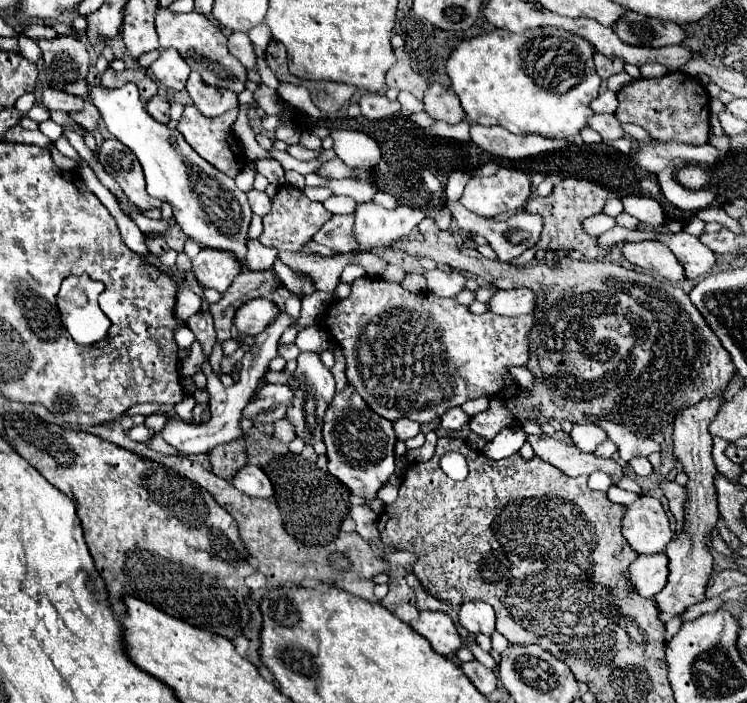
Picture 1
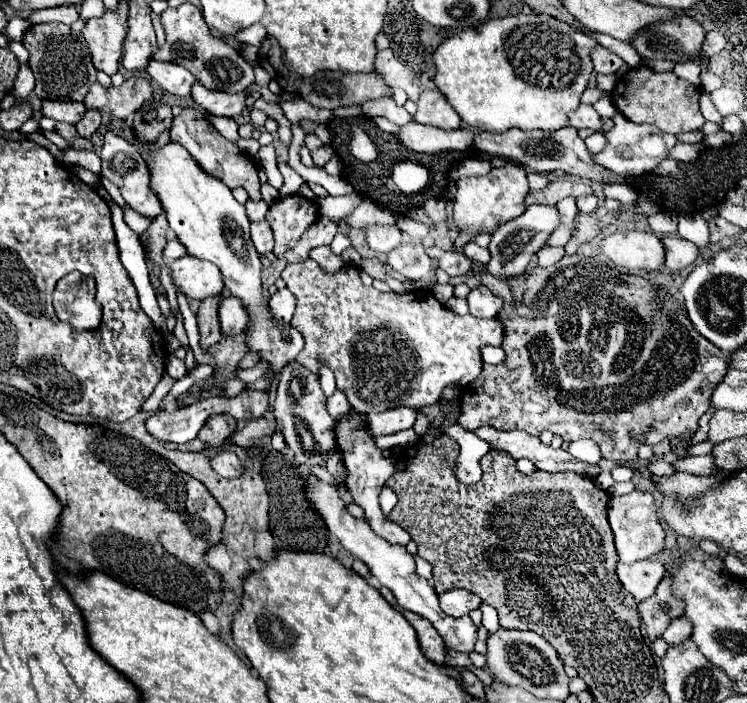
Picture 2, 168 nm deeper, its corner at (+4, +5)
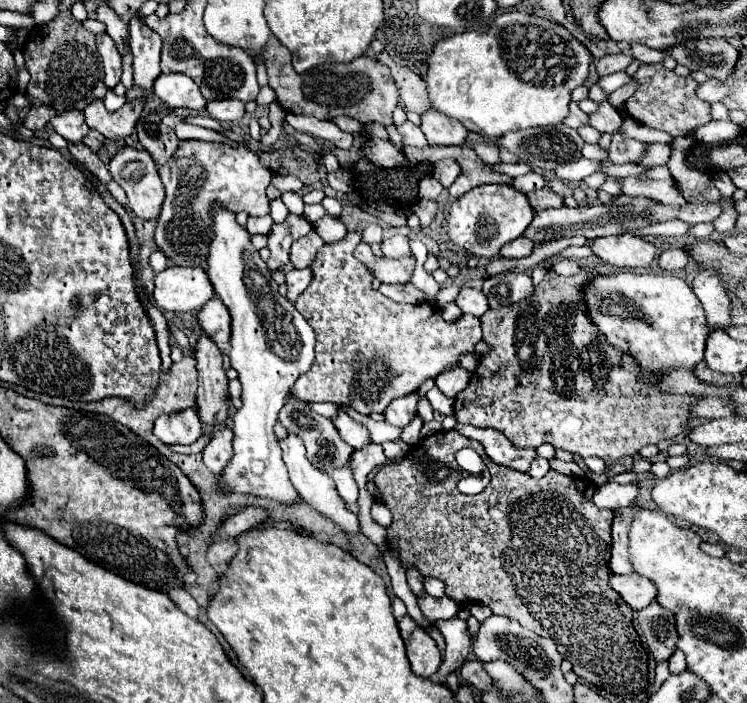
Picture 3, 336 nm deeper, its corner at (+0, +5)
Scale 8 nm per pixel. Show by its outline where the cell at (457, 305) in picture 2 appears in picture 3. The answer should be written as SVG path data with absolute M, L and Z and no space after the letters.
M449 302L449 304L441 306L441 316L443 316L443 320L447 320L447 322L455 322L455 320L461 316L461 310L457 308L455 302Z

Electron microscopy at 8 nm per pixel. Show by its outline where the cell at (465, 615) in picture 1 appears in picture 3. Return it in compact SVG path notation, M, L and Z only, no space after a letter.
M425 592L419 594L417 604L419 604L419 610L421 610L423 618L429 624L435 624L439 620L449 620L461 610L461 606L457 602L453 602L453 600L449 600L447 596L445 598L433 598L433 596L425 594Z

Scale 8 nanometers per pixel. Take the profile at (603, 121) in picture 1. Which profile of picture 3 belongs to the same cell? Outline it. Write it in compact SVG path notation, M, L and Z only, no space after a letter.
M571 102L571 104L569 104L569 114L567 114L567 118L563 120L563 124L567 124L569 128L585 126L585 124L587 124L587 114L581 112L575 102Z

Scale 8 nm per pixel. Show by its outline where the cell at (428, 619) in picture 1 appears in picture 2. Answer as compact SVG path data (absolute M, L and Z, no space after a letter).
M405 608L401 610L401 614L403 614L405 620L415 628L417 640L419 640L421 650L425 652L425 656L427 656L429 660L433 660L435 664L443 664L445 658L447 658L447 646L445 646L445 642L441 640L439 632L433 628L433 624L431 624L429 620L425 620L425 618L421 618L421 616L405 610Z

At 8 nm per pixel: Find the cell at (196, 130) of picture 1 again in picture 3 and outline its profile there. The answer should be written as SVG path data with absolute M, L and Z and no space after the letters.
M183 140L177 156L159 170L159 176L165 186L165 202L163 210L157 218L155 228L155 244L157 248L175 264L175 266L201 266L207 268L209 244L213 240L213 206L221 206L231 212L247 212L249 216L267 216L269 200L265 196L265 188L271 184L271 172L259 164L259 158L251 150L235 150L227 148L219 142L199 142L199 140Z

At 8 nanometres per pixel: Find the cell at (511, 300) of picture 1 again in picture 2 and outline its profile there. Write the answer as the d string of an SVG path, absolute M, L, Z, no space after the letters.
M477 286L467 296L469 312L477 318L495 318L503 308L503 298L495 296L489 288Z

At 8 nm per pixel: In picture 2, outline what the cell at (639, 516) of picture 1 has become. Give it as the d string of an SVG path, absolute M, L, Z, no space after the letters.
M633 490L627 496L611 498L609 502L609 524L615 534L615 546L619 554L619 562L631 564L637 560L645 560L655 556L665 548L665 530L659 522L659 512L653 494Z

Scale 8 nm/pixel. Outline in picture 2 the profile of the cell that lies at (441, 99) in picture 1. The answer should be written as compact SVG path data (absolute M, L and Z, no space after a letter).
M435 88L435 90L425 90L419 100L417 100L417 112L415 112L415 122L419 124L431 124L437 128L453 130L461 126L461 118L453 110L447 98Z

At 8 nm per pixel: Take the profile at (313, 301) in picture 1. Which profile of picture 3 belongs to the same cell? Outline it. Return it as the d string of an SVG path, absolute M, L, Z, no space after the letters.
M215 208L213 212L215 220L215 238L209 246L209 264L207 264L207 276L215 288L215 294L221 298L221 302L229 308L231 314L231 368L237 370L239 382L243 386L241 400L243 406L233 416L233 458L221 472L221 480L217 482L219 494L253 494L261 498L275 500L283 506L293 506L301 500L299 492L293 488L285 462L281 458L279 440L273 434L273 424L277 422L279 410L287 402L289 388L297 382L301 374L305 374L313 364L313 348L315 348L315 332L313 328L303 320L303 316L295 310L295 306L279 294L277 282L271 278L271 272L267 270L267 264L261 260L259 252L249 242L247 228L239 226L235 222L233 212L225 212L223 208Z

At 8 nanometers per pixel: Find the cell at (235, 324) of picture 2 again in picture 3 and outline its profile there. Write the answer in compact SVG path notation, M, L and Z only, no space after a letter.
M217 296L195 314L195 328L207 334L213 342L229 342L229 310Z

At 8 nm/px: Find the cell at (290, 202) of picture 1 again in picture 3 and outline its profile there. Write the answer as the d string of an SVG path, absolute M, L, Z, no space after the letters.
M289 214L283 224L273 224L273 232L269 234L269 242L267 242L267 248L271 252L271 258L267 260L269 270L275 272L277 268L285 266L289 262L291 244L297 238L309 234L311 230L313 230L311 224L303 216L295 216L295 214Z

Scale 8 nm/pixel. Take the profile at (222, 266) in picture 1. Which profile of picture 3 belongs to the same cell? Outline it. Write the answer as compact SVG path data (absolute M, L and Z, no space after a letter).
M169 266L155 274L155 304L169 312L193 312L213 298L213 286L203 268Z

